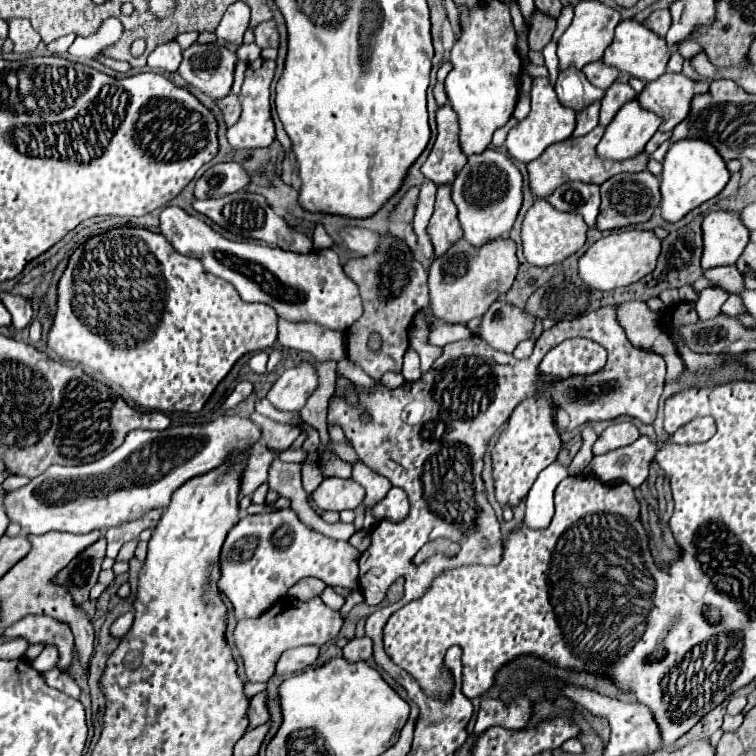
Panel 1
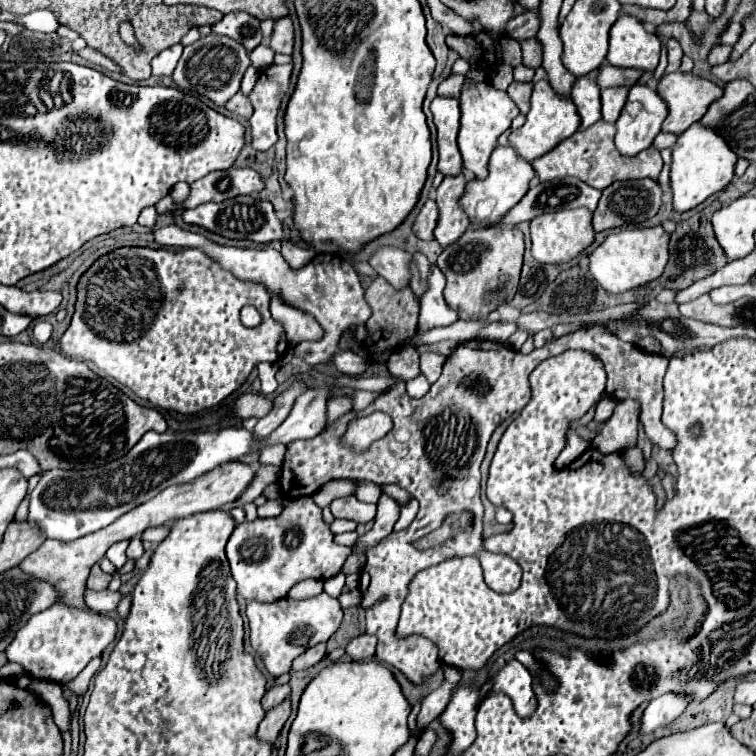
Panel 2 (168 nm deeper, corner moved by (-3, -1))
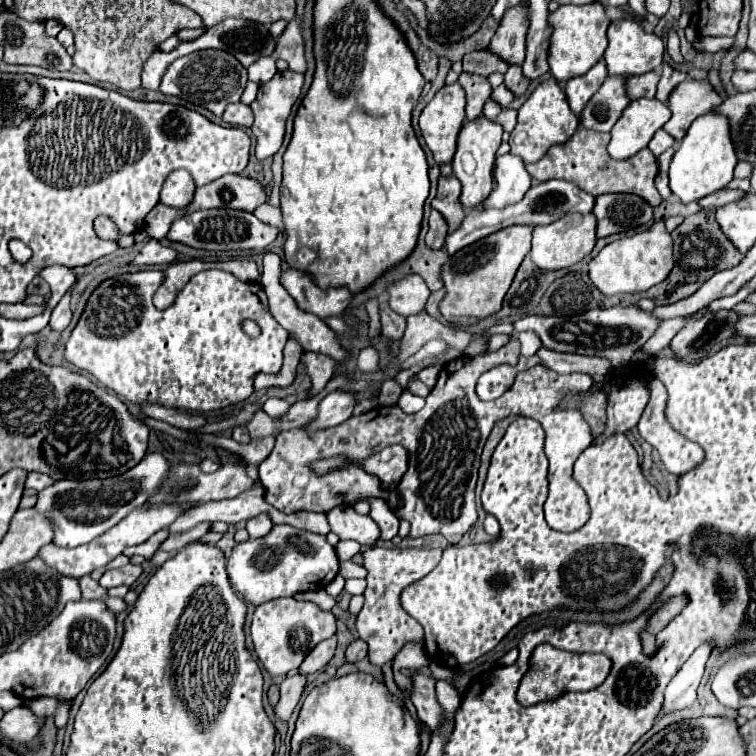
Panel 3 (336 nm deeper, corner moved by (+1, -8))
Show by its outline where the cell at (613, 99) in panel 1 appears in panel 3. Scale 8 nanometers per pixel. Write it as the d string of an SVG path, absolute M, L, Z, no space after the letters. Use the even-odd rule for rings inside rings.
M607 77L601 85L601 91L589 99L585 111L581 115L581 125L595 131L611 131L623 109L629 105L629 97L625 95L623 77Z

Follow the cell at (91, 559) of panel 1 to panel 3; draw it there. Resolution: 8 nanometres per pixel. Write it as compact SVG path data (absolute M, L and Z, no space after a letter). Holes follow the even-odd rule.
M89 575L81 577L79 585L81 585L83 599L103 599L103 597L107 597L107 589L101 587L97 581L93 581Z

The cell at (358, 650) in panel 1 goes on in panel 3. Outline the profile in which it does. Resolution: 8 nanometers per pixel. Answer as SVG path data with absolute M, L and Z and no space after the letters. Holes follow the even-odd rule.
M355 639L349 647L347 647L347 663L357 663L361 659L367 657L367 643L361 639Z

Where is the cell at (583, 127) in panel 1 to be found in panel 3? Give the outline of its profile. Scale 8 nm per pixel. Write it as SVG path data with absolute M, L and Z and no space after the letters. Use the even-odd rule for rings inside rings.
M601 59L585 75L567 81L567 85L565 85L567 101L569 101L571 111L579 119L581 119L581 111L585 109L585 103L599 91L599 87L605 81L605 77L607 77L607 67L605 67L605 61Z

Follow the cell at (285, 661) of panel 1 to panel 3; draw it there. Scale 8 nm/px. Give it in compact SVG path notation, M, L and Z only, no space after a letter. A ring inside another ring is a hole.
M335 637L321 641L321 643L305 657L305 661L303 661L301 667L299 667L299 673L301 673L301 675L309 675L309 673L315 673L315 671L321 671L323 667L327 667L327 663L331 661L331 657L333 657L333 653L335 653L335 643L337 643Z

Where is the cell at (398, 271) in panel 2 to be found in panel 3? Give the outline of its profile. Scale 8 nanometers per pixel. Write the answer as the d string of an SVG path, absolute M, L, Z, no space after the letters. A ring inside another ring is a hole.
M409 273L399 281L393 281L387 285L387 297L389 305L395 313L409 317L425 309L425 301L429 297L429 287L417 273Z

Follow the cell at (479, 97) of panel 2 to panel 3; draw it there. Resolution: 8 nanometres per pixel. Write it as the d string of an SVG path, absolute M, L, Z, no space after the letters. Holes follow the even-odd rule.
M481 115L481 119L473 119L473 121L467 119L461 127L461 133L457 139L457 151L455 151L451 165L453 165L455 177L463 183L461 203L467 211L489 197L491 177L493 177L491 171L493 171L493 163L495 163L495 151L501 145L501 135L503 135L503 127L497 121L487 119L485 115Z

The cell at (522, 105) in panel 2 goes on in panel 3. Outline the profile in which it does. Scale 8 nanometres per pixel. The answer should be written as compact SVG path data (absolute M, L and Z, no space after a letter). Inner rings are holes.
M503 109L499 115L497 115L497 123L501 123L505 127L505 131L513 131L515 125L517 125L517 109Z

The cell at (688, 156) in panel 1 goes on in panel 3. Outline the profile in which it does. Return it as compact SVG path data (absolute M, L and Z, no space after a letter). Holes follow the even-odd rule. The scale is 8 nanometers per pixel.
M705 113L693 121L687 135L679 143L671 167L669 167L669 181L673 195L683 201L699 201L719 189L725 189L733 179L733 169L737 165L735 149L729 135L729 121L717 113Z

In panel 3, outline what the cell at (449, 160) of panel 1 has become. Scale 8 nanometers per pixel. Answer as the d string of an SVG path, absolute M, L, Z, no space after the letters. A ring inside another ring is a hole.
M459 83L445 85L421 111L419 127L431 149L435 163L445 165L453 161L457 135L465 119L465 91Z

